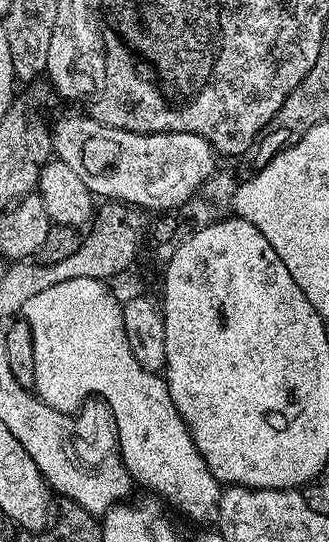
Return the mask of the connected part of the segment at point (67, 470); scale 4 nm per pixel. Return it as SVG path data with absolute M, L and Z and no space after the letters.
M91 398L80 407L76 417L78 434L72 444L64 448L59 434L48 426L40 430L40 438L44 438L40 450L44 450L44 454L28 455L57 495L65 494L67 501L77 502L91 514L103 516L111 506L123 503L131 495L128 493L134 489L134 481L116 451L115 423L109 407L100 399Z

